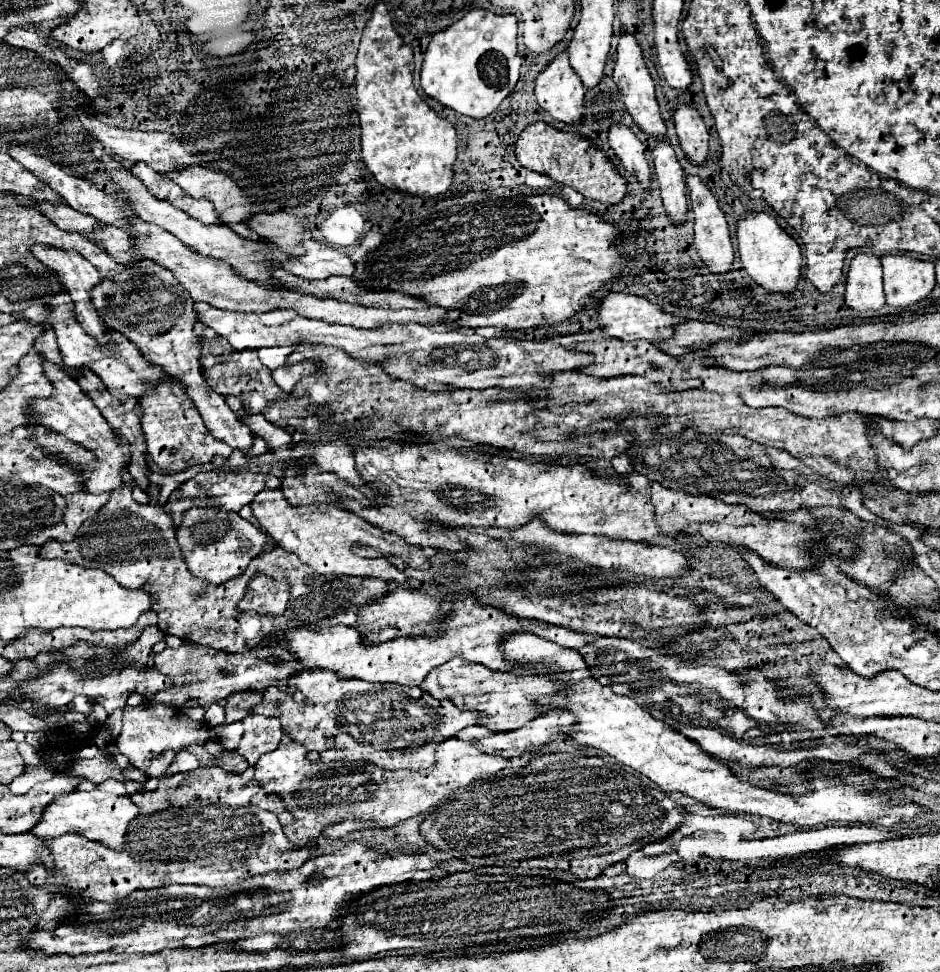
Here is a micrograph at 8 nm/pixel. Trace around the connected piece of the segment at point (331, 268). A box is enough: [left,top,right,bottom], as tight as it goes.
[284,239,356,279]

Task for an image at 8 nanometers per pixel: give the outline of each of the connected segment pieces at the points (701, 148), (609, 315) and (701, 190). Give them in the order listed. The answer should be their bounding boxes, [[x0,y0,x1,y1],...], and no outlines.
[[674,101,708,163],[600,293,676,343],[686,175,734,273]]

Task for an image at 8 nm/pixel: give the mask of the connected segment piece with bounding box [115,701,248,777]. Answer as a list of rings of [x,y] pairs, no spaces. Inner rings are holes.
[[[156,701],[142,703],[142,705],[136,705],[136,707],[126,705],[123,708],[122,731],[115,741],[115,746],[121,754],[129,759],[132,765],[136,765],[136,768],[150,777],[162,775],[168,769],[168,765],[173,760],[175,753],[182,748],[186,748],[187,751],[196,755],[202,767],[220,767],[226,773],[242,773],[248,767],[244,757],[240,753],[236,753],[234,749],[224,751],[220,755],[220,759],[214,759],[206,751],[205,741],[209,728],[202,722],[194,722],[193,728],[184,730],[186,729],[186,725],[184,725],[186,721],[188,719],[182,717],[182,713],[178,709],[160,705]],[[185,741],[192,741],[192,743],[191,745],[185,745],[188,744],[184,743]]]

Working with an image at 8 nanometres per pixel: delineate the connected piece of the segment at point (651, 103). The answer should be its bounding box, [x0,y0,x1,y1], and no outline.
[614,33,666,137]

